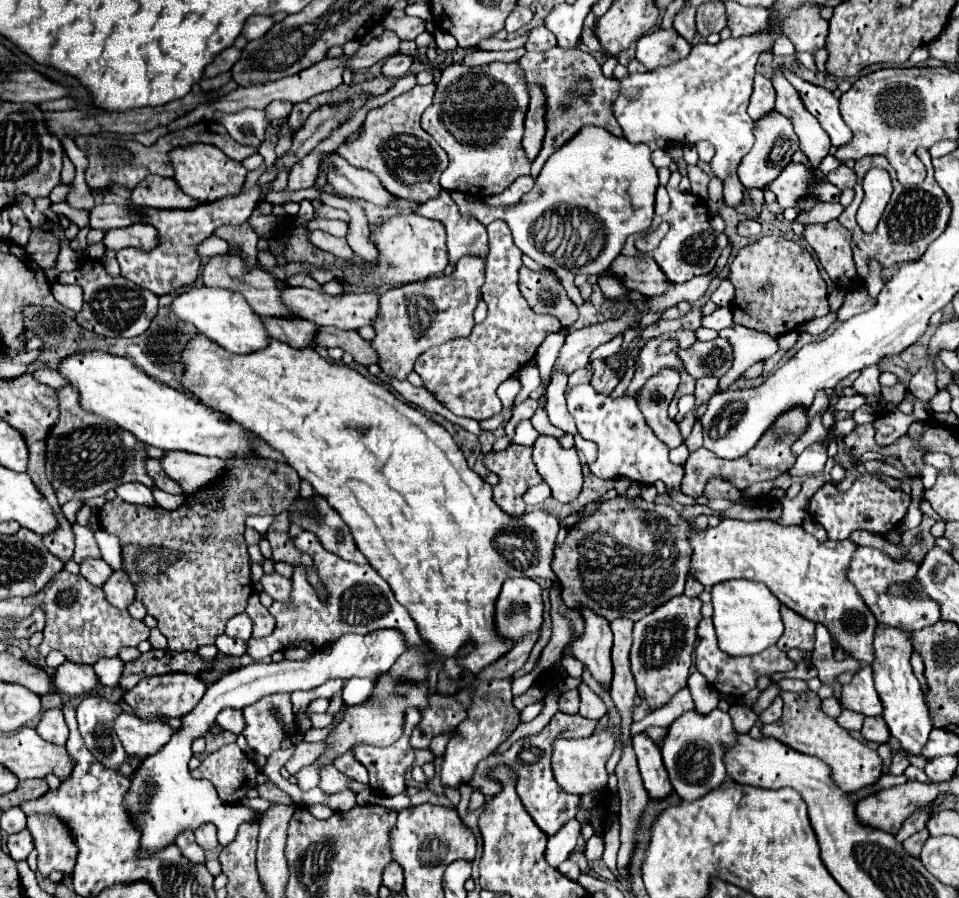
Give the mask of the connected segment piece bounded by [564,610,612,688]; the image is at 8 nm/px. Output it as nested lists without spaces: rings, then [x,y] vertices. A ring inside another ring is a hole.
[[[582,610],[582,616],[586,618],[584,634],[574,642],[570,642],[564,650],[566,654],[582,660],[582,664],[590,670],[590,674],[600,682],[602,688],[610,688],[610,682],[612,682],[610,624],[602,616],[590,610]]]

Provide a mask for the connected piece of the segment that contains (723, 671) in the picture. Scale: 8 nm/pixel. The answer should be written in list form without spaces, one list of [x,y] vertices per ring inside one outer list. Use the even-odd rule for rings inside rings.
[[[702,618],[698,624],[698,648],[696,648],[696,668],[706,676],[708,684],[722,696],[742,696],[750,692],[756,686],[756,680],[760,676],[770,676],[774,672],[786,672],[794,670],[796,662],[792,662],[778,646],[766,648],[766,652],[760,652],[758,656],[730,656],[718,648],[716,632],[710,618]]]

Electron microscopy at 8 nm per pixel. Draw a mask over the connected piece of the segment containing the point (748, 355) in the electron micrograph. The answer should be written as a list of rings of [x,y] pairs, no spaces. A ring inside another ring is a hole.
[[[734,324],[726,330],[722,330],[720,336],[730,340],[730,344],[734,348],[734,366],[730,368],[728,374],[724,374],[720,378],[716,392],[730,388],[740,378],[740,374],[754,362],[770,358],[772,354],[778,352],[778,336],[770,336],[760,330],[750,330],[746,326]]]

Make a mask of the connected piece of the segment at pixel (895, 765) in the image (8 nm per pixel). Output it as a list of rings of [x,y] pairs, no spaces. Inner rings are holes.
[[[888,740],[887,744],[893,751],[893,759],[889,767],[889,772],[891,775],[901,775],[904,770],[910,765],[906,755],[900,746],[898,740]]]

